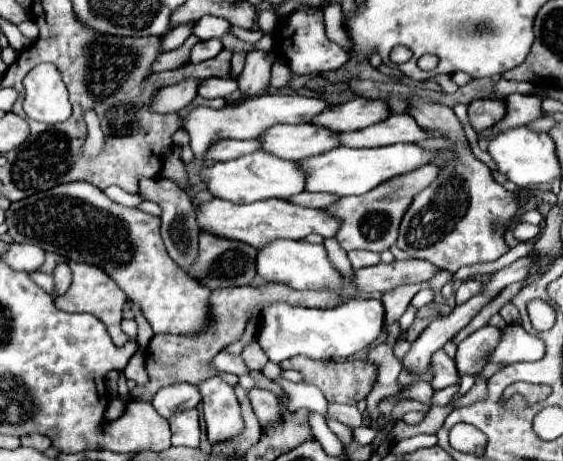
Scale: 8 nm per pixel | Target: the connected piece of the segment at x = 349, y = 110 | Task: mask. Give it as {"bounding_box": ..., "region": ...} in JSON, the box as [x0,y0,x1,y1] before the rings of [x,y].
{"bounding_box":[314,96,390,132],"region":[[[358,96],[346,104],[332,106],[314,118],[314,124],[326,126],[336,132],[352,132],[372,124],[378,124],[390,116],[390,108],[384,100],[372,100]]]}

